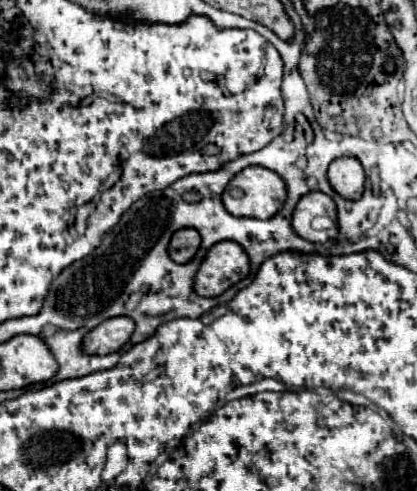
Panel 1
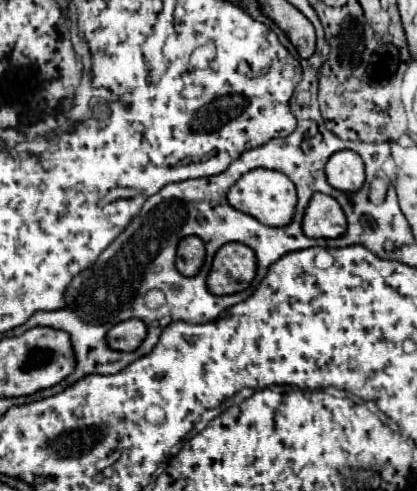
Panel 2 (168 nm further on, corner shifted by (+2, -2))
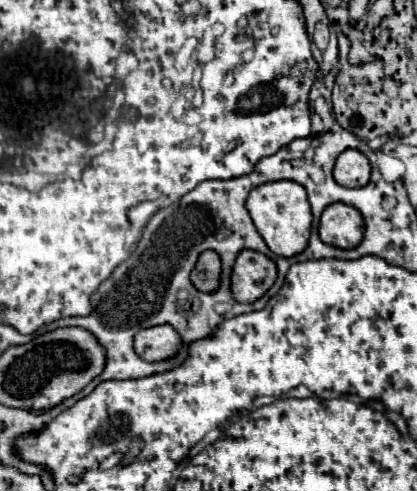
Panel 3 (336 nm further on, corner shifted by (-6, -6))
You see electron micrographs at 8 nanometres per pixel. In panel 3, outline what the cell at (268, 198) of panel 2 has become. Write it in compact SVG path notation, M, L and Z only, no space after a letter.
M276 180L276 182L266 182L262 186L256 186L246 200L246 208L252 216L258 232L262 234L264 242L268 244L268 248L274 254L290 258L306 248L308 236L310 236L312 212L310 212L306 190L298 182Z

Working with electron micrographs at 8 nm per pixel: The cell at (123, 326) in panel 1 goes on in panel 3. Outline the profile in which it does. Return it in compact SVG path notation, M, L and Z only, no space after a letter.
M168 324L144 328L134 336L134 352L148 362L166 360L174 356L178 348L180 348L180 336Z

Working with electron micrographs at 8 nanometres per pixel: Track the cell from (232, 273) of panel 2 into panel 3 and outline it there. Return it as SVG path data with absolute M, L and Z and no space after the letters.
M242 250L232 268L232 296L236 302L256 302L276 280L276 264L256 250Z

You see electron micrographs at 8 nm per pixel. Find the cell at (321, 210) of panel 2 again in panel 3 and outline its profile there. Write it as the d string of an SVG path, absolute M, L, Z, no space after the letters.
M334 202L322 212L318 234L324 244L336 248L354 248L362 240L364 220L356 208Z

